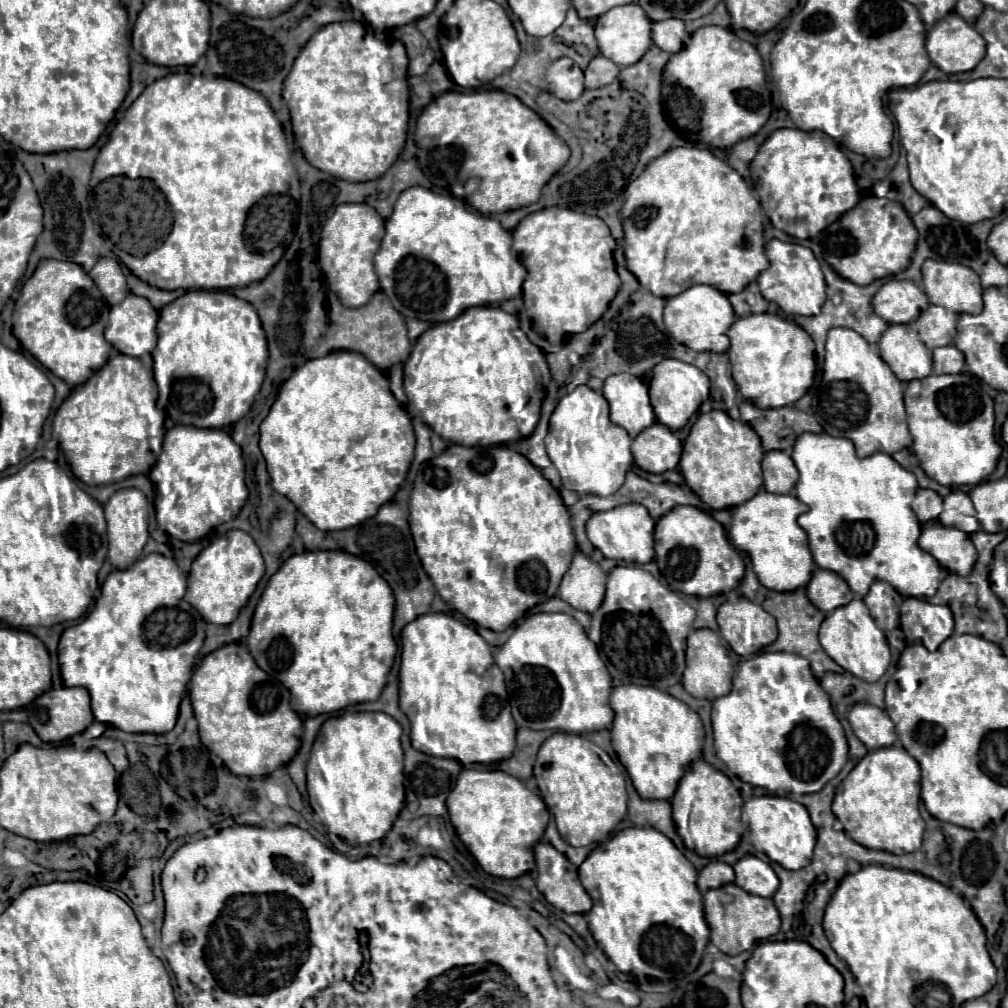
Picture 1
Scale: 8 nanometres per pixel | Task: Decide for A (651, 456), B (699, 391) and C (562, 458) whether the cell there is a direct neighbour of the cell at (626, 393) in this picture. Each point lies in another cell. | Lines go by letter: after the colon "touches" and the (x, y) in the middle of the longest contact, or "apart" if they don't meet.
A: touches (645, 429)
B: touches (651, 403)
C: touches (611, 421)

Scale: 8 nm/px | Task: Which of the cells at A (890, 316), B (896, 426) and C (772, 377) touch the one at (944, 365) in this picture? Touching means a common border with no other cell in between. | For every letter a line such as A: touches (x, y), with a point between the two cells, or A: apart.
A: apart
B: apart
C: apart

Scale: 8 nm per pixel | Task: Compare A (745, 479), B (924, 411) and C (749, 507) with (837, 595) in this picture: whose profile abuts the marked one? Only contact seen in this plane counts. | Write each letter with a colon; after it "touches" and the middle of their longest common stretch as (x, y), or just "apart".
A: apart
B: apart
C: touches (810, 577)

